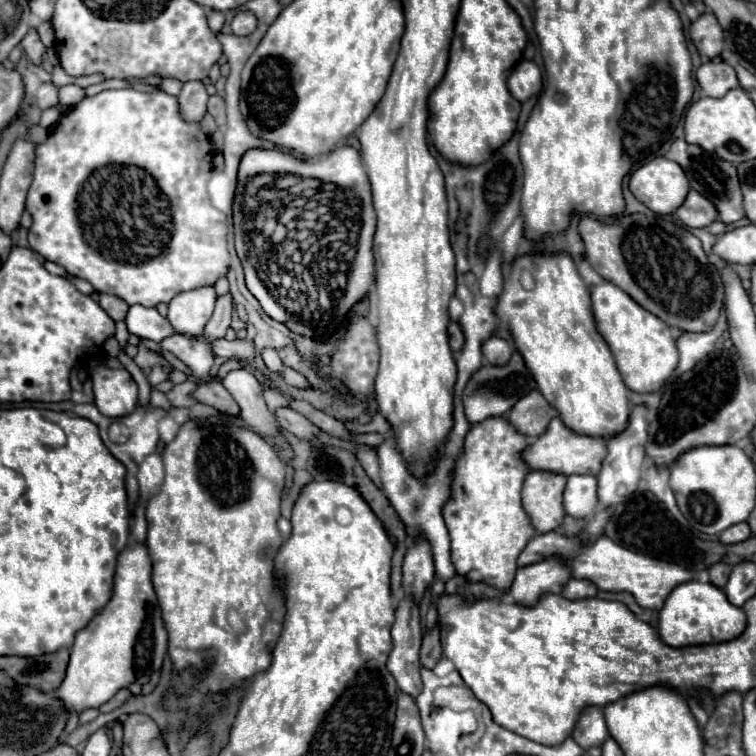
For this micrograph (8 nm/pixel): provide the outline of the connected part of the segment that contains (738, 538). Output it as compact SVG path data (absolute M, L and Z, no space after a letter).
M737 523L737 525L729 527L729 529L725 529L725 531L719 535L719 539L721 539L721 543L725 543L725 545L733 545L733 543L741 543L741 541L749 539L749 535L751 535L749 525L747 525L747 523Z

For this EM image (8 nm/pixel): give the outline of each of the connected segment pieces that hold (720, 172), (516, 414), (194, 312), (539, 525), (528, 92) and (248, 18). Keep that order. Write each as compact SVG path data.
M675 139L671 149L665 153L665 157L683 167L691 189L695 189L703 197L709 197L709 201L713 201L713 205L717 205L719 221L733 223L733 221L739 221L741 217L745 217L743 205L741 205L741 189L739 189L737 169L733 163L717 157L715 153L707 153L705 149L701 149L697 145L689 145L685 139Z
M535 389L517 401L517 405L509 411L509 419L515 429L529 437L539 437L549 427L549 421L559 417L559 413L545 401L545 397Z
M205 285L201 289L193 289L189 293L179 293L169 303L167 319L173 329L181 335L199 335L203 333L213 307L215 307L215 287Z
M531 471L523 485L523 505L539 533L553 531L565 517L563 491L567 477L549 471Z
M519 61L513 73L509 75L509 91L517 101L527 101L529 97L537 95L541 91L541 71L535 65L535 61Z
M239 11L231 23L231 29L239 37L247 37L257 27L257 17L253 17L251 11Z

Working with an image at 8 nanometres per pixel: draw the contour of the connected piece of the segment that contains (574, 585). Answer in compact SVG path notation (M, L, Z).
M569 579L569 583L563 587L563 597L567 599L585 599L585 597L595 597L597 587L591 581L585 579Z

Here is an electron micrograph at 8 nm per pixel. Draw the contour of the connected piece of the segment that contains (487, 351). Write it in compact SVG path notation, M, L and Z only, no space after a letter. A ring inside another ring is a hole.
M489 337L487 341L483 341L483 357L487 363L491 365L505 365L511 357L511 347L507 341L499 339L499 337Z

